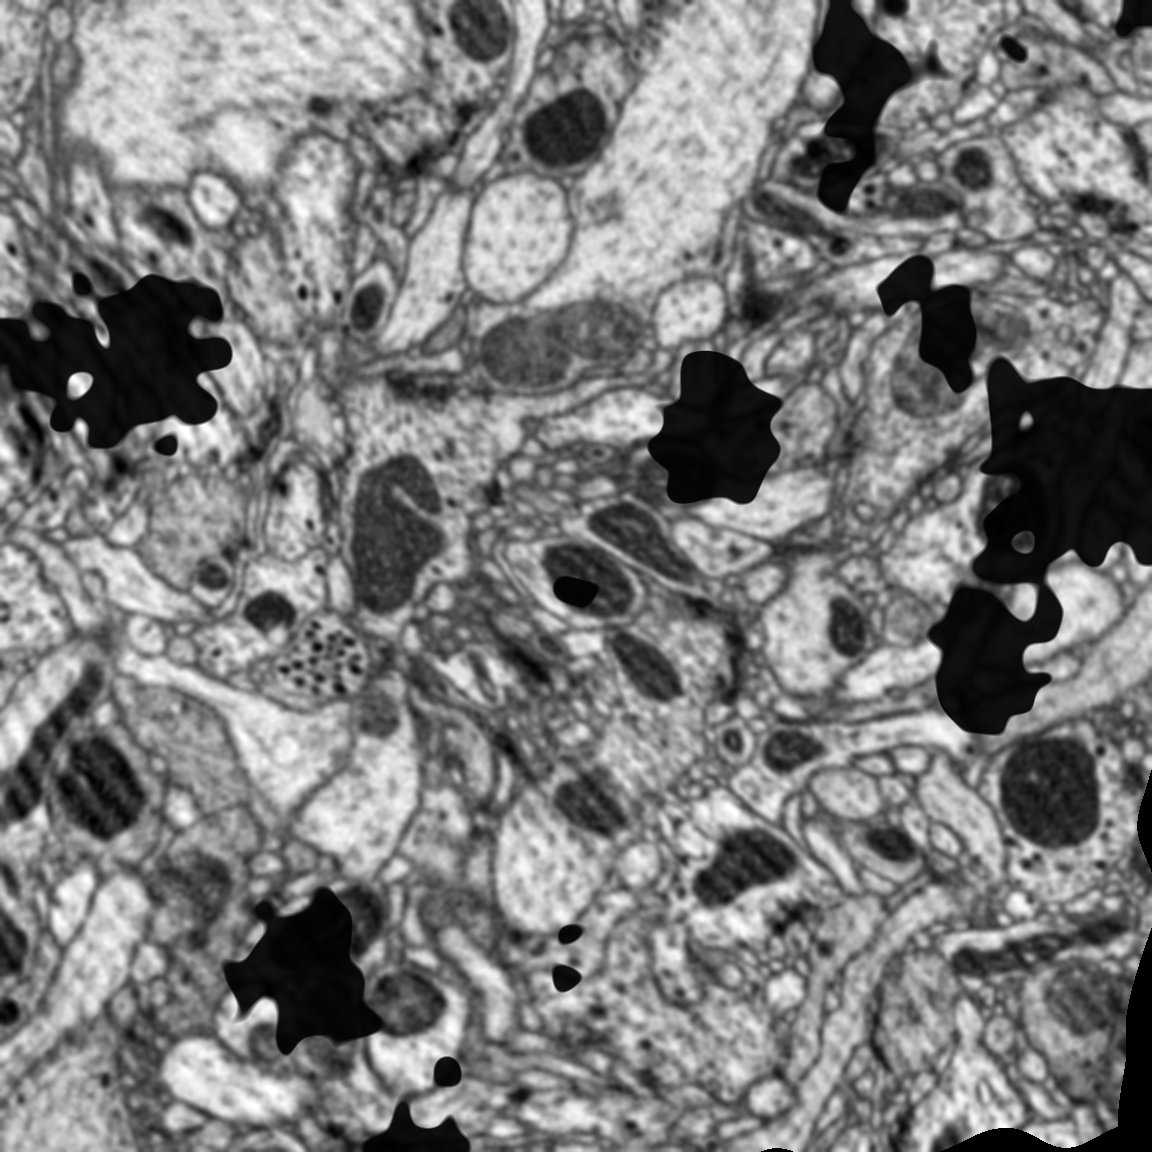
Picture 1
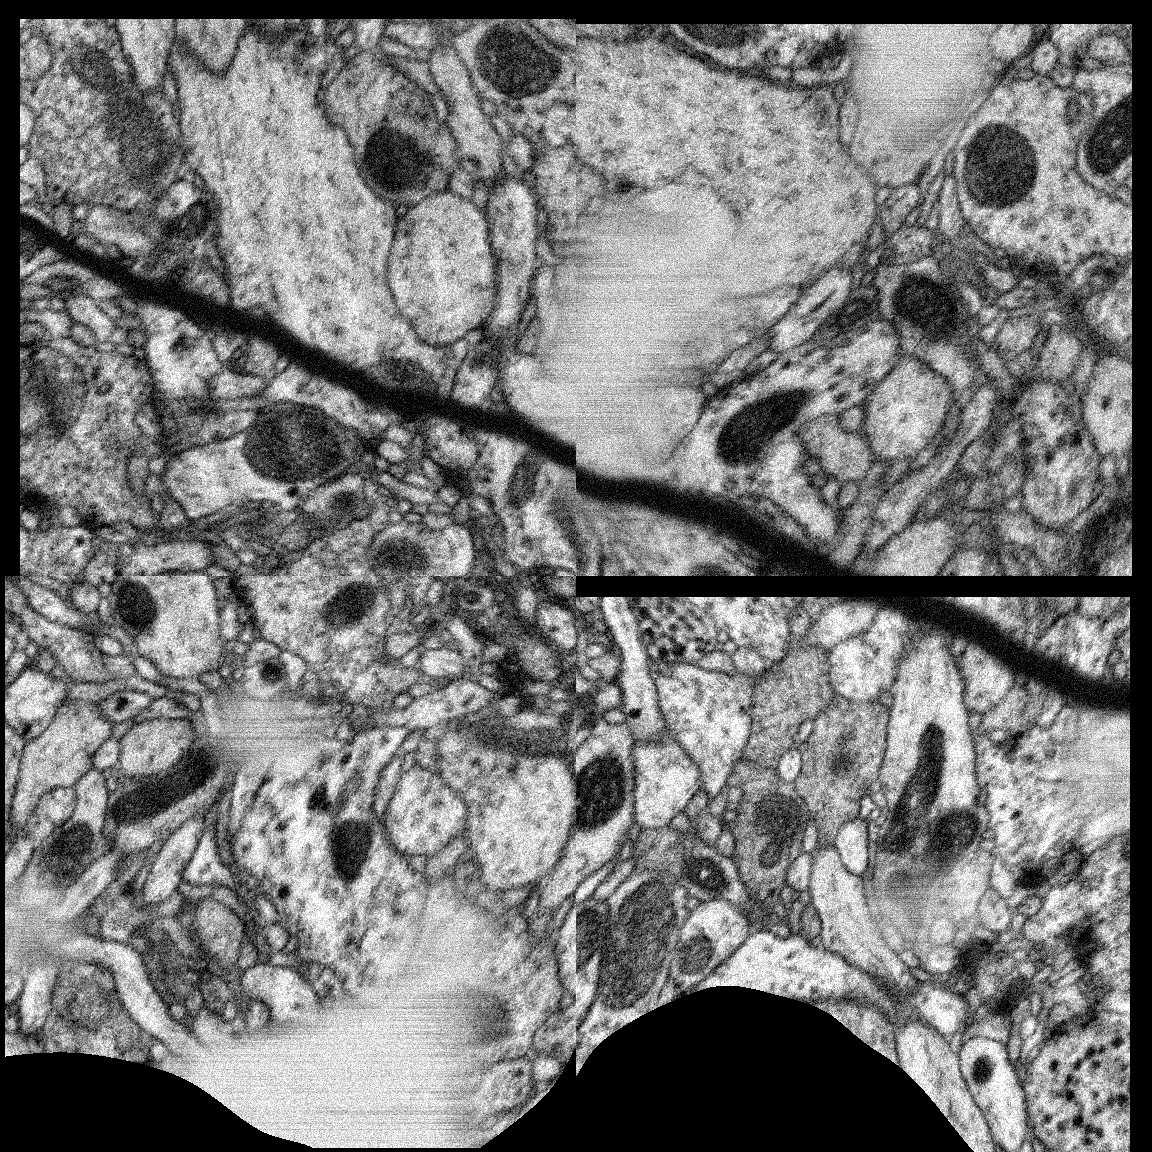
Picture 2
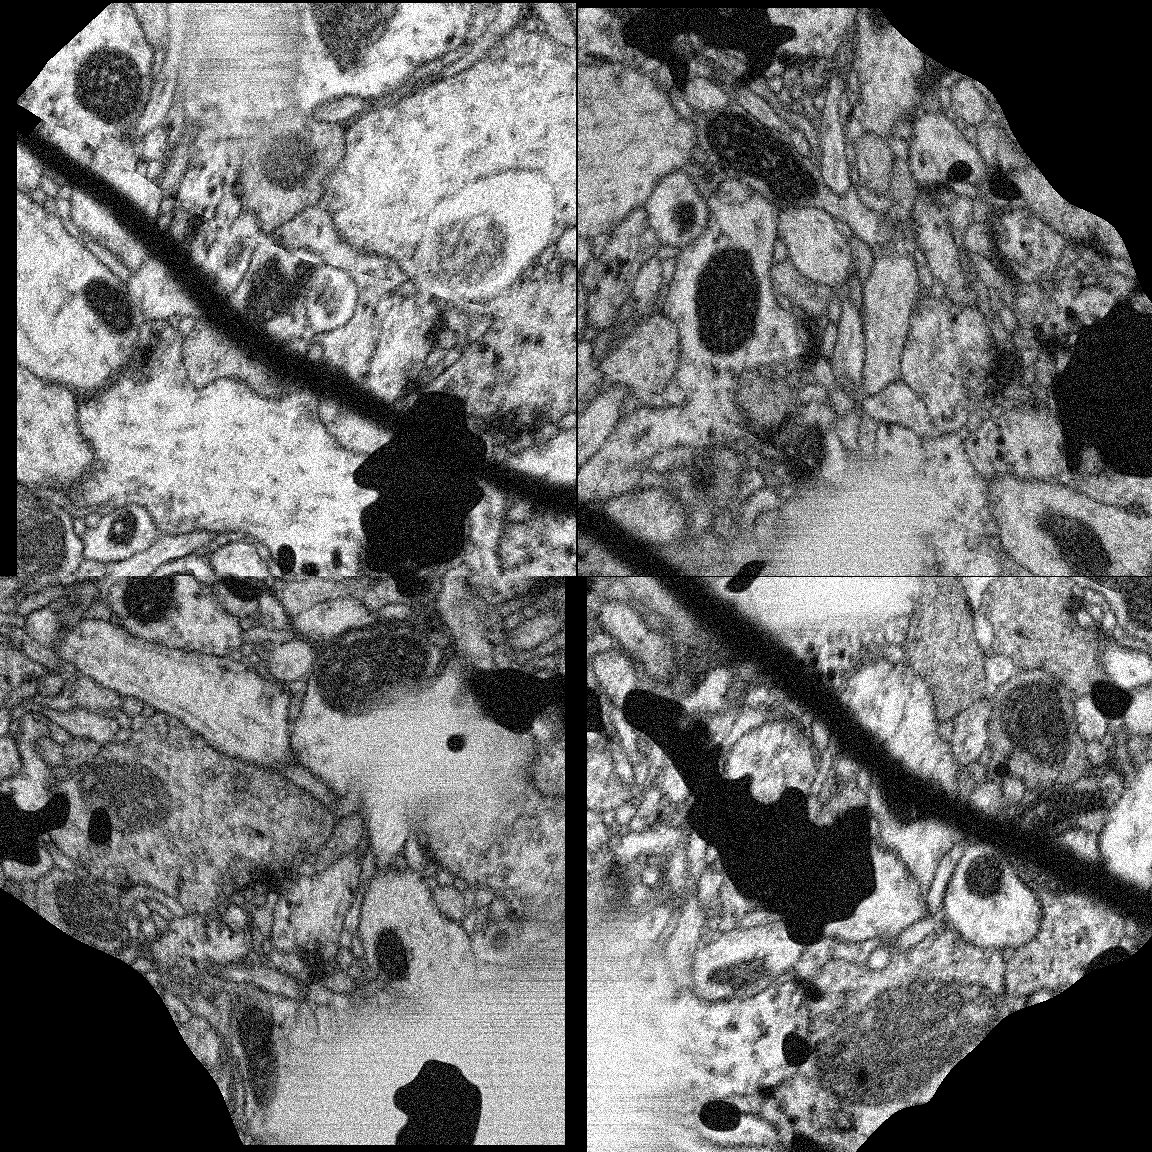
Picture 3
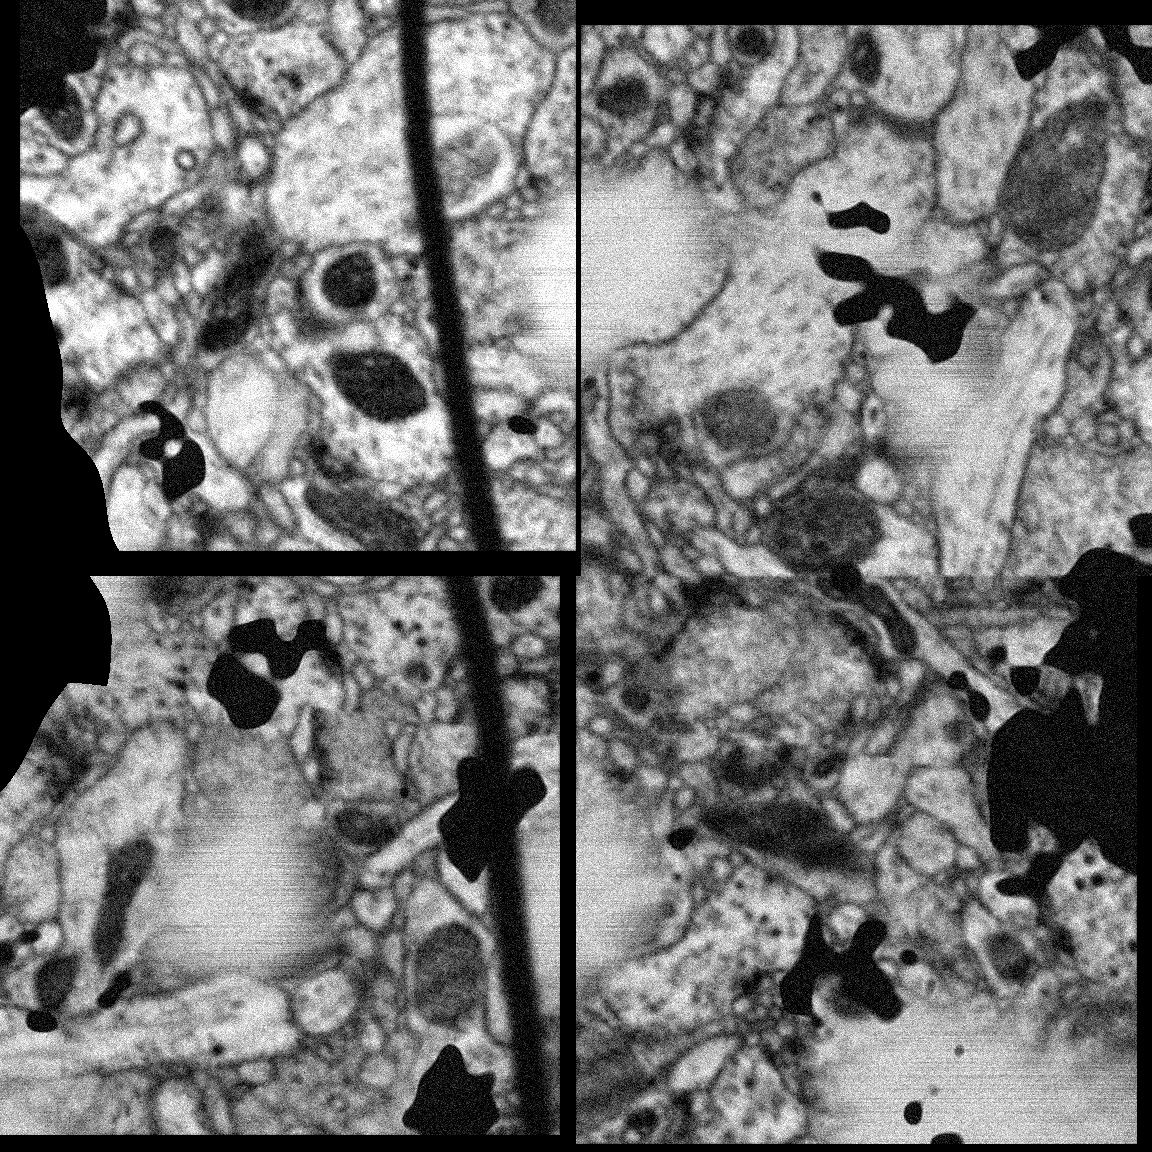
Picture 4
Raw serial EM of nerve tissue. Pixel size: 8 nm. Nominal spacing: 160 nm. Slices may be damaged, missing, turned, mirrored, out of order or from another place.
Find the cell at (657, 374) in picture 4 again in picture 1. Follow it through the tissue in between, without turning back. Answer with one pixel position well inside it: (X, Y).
(707, 71)

